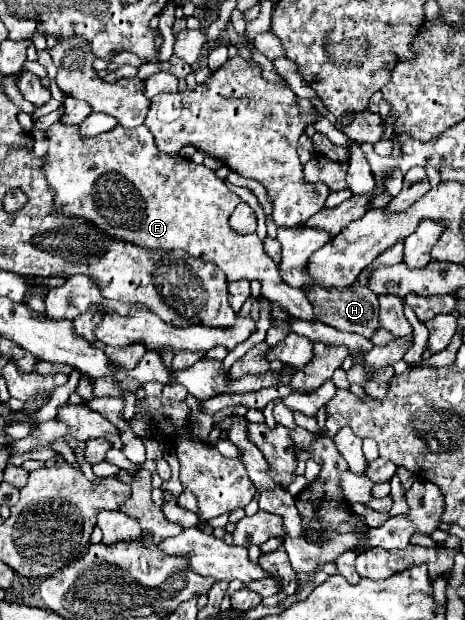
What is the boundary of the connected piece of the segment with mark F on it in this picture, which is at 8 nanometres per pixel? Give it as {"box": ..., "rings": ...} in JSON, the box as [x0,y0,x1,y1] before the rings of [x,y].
{"box":[42,123,316,321],"rings":[[[54,123],[48,129],[48,153],[46,163],[42,167],[48,187],[54,191],[54,207],[56,211],[68,215],[68,217],[80,217],[90,221],[100,233],[132,243],[144,249],[154,251],[174,251],[182,249],[188,255],[194,255],[196,259],[204,259],[210,263],[216,263],[230,281],[252,281],[258,279],[262,283],[262,297],[268,301],[280,303],[290,315],[298,319],[312,321],[316,319],[312,311],[312,303],[304,299],[304,293],[300,289],[288,287],[278,273],[276,263],[266,255],[264,245],[256,233],[252,235],[236,235],[232,233],[228,225],[228,217],[234,211],[234,207],[240,203],[240,197],[232,193],[222,179],[216,177],[212,169],[206,165],[196,165],[192,159],[186,159],[182,155],[166,155],[154,145],[154,137],[148,131],[146,125],[140,125],[136,129],[126,129],[116,125],[112,131],[106,131],[104,135],[96,137],[82,137],[78,133],[76,125],[62,125]]]}

